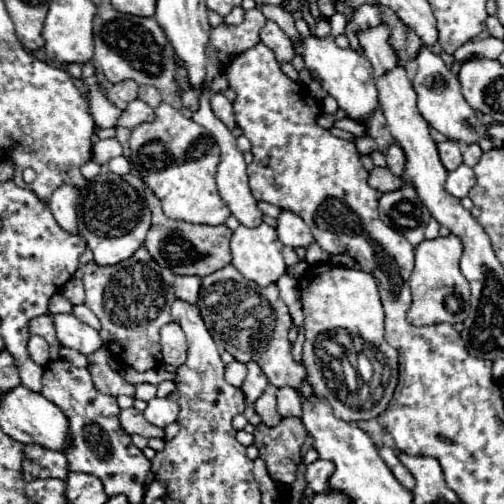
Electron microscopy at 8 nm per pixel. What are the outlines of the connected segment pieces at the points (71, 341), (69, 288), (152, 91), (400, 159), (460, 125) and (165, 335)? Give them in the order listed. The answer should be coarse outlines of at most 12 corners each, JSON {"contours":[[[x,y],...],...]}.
{"contours":[[[76,316],[54,318],[62,346],[94,354],[108,344]],[[72,280],[62,288],[74,306],[84,304],[82,280]],[[140,86],[138,98],[156,108],[162,102],[154,86]],[[398,144],[386,152],[388,170],[396,176],[406,172],[406,154]],[[430,48],[412,84],[432,128],[462,144],[486,136],[458,78]],[[170,322],[162,328],[162,360],[182,366],[188,356],[184,330]]]}

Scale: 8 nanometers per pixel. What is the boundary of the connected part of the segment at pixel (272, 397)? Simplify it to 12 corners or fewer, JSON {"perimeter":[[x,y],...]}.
{"perimeter":[[272,386],[254,402],[264,426],[282,422],[276,410],[276,388]]}

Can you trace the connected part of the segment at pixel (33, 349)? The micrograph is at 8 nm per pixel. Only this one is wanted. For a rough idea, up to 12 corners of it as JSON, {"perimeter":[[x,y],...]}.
{"perimeter":[[30,336],[28,352],[32,360],[46,366],[48,342],[42,336]]}

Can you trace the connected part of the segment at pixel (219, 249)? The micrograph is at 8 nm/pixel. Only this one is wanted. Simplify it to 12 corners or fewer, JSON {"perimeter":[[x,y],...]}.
{"perimeter":[[146,186],[152,226],[144,246],[178,276],[232,262],[226,224],[164,216]]}

